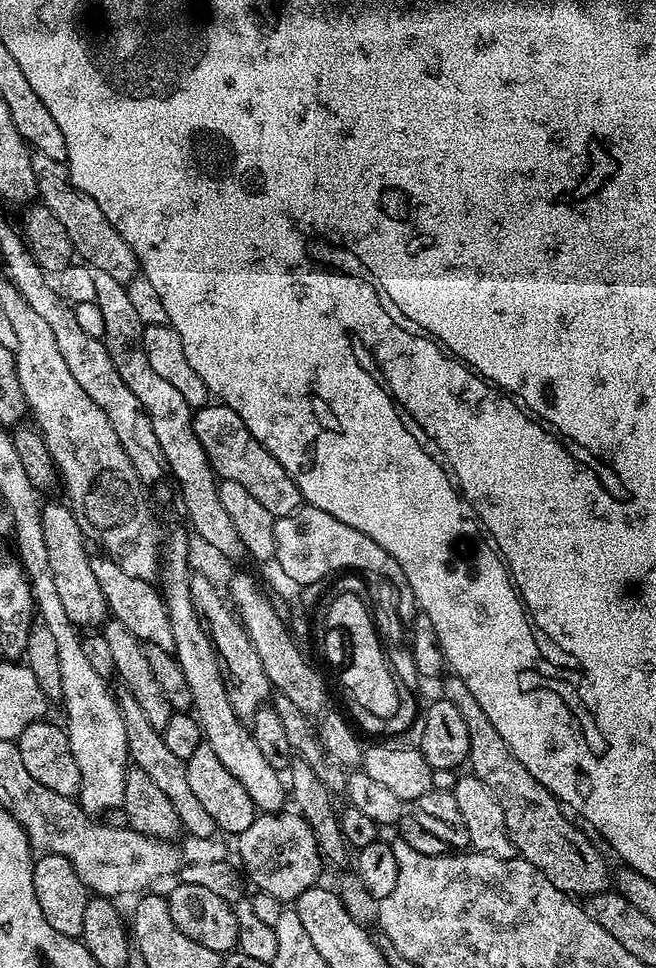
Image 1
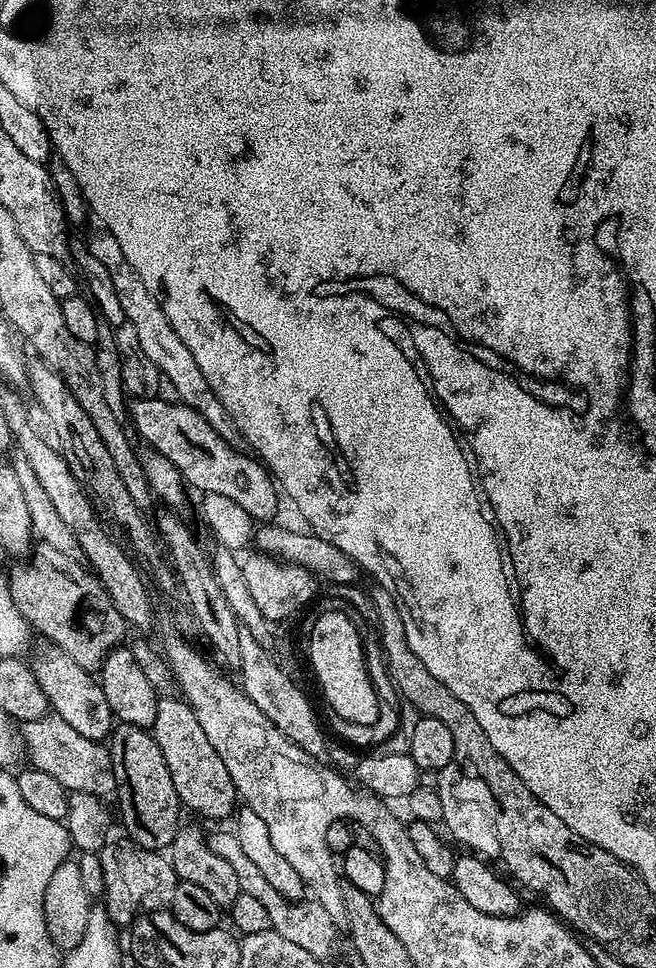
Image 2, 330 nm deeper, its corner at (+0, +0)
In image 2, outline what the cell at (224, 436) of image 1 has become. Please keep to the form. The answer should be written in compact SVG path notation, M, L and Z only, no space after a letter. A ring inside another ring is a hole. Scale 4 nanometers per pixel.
M159 398L133 399L130 412L131 408L132 424L136 427L137 434L149 443L148 446L153 451L174 462L185 485L192 487L193 484L200 494L213 492L234 498L234 502L238 502L238 506L242 506L242 510L246 510L253 521L272 522L277 519L282 508L282 496L267 467L247 451L244 453L232 448L236 446L221 438L214 426L202 418L202 414L190 410L190 406L185 404Z

